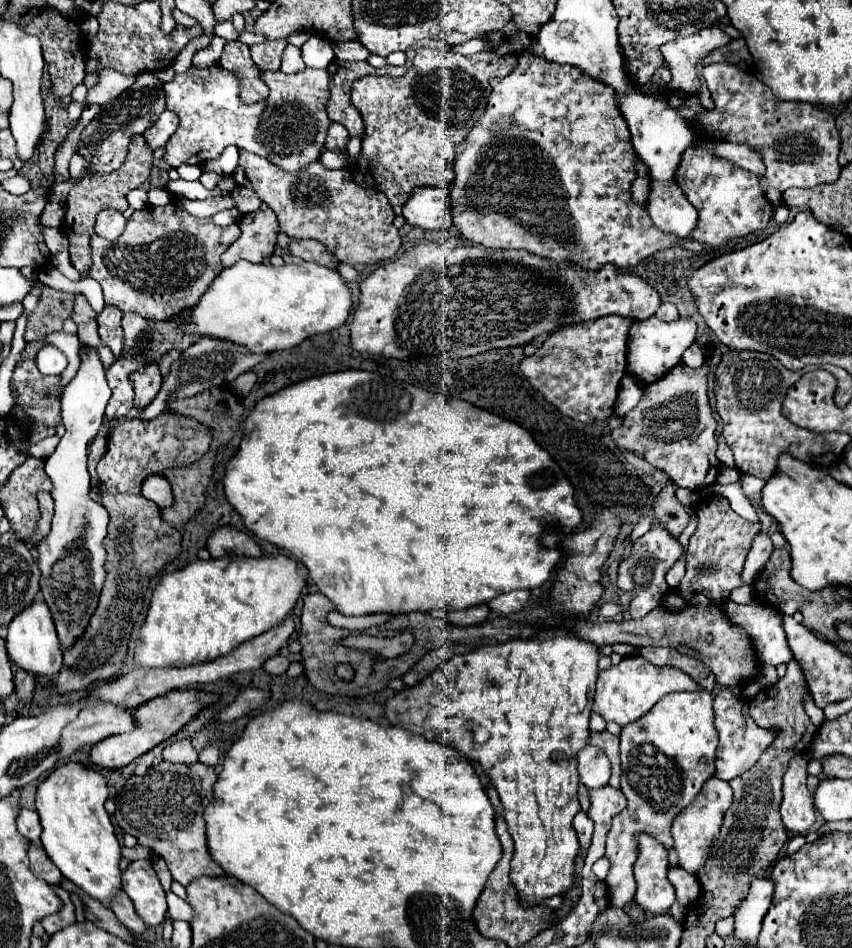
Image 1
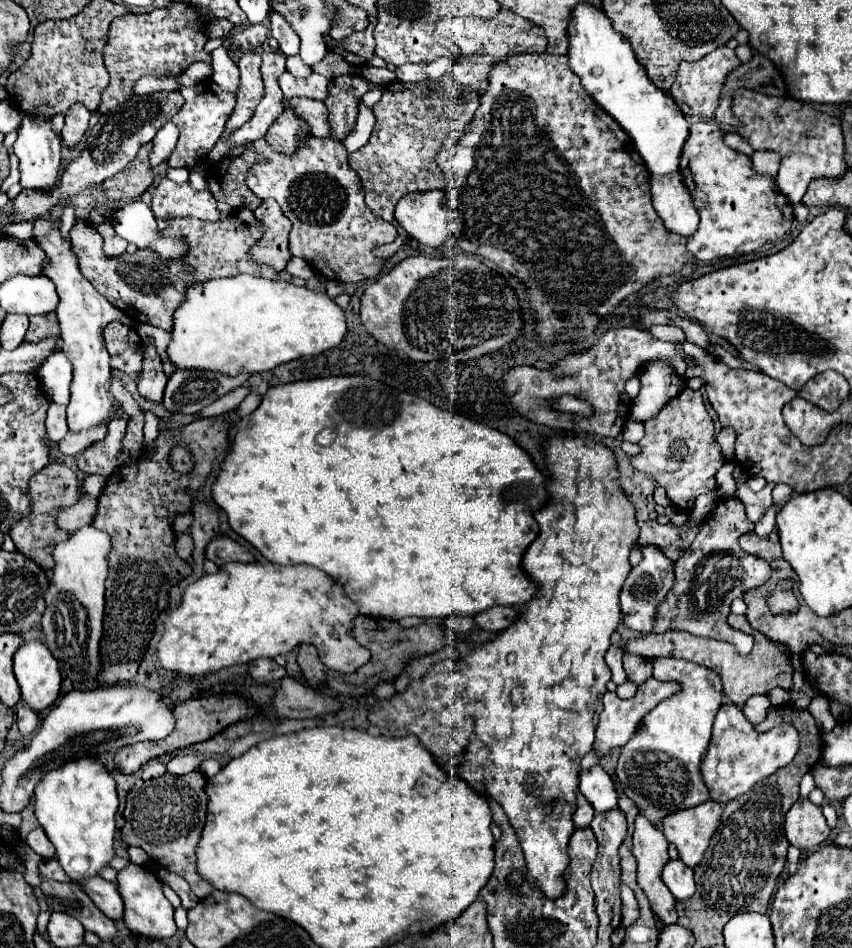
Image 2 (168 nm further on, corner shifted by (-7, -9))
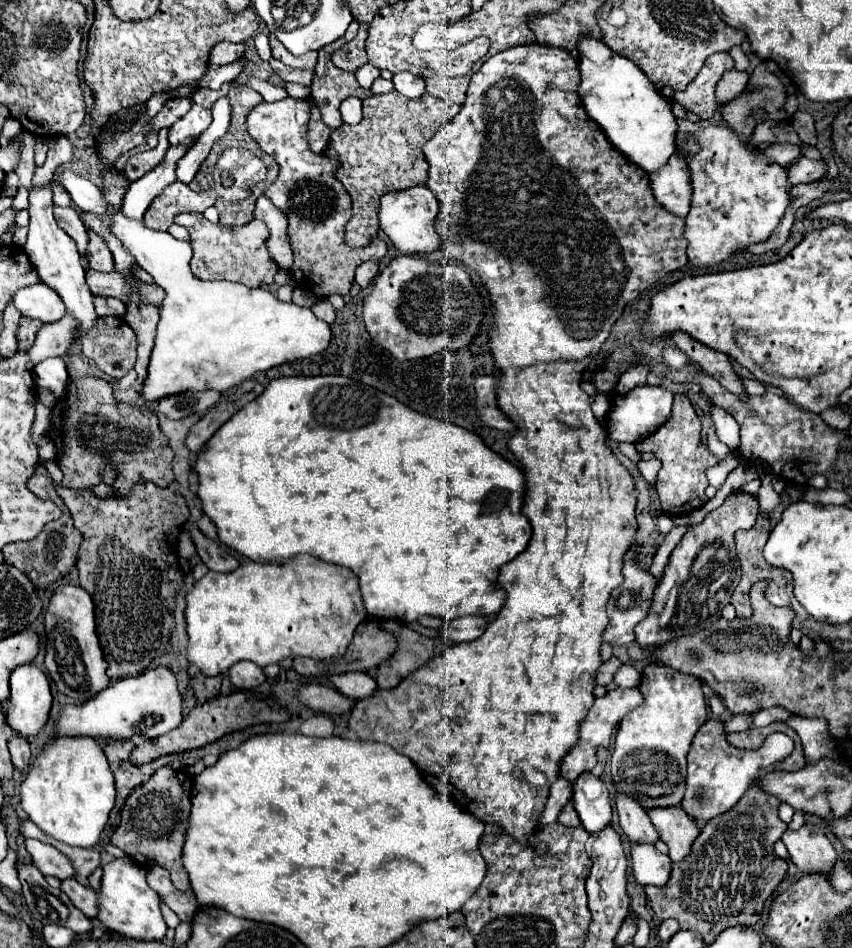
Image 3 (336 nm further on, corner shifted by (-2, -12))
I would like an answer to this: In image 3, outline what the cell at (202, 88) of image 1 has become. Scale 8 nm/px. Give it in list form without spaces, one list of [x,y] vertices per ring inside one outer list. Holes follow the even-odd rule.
[[[193,103],[191,109],[179,121],[175,121],[171,125],[169,143],[173,147],[177,147],[177,145],[191,147],[195,137],[199,137],[209,125],[211,125],[211,111],[207,107]]]

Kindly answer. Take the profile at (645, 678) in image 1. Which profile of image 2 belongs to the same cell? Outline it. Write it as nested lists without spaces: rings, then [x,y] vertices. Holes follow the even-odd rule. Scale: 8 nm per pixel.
[[[648,678],[642,686],[638,686],[638,692],[636,692],[630,700],[620,700],[620,698],[616,696],[616,692],[606,692],[604,698],[602,698],[604,710],[602,710],[602,714],[600,714],[600,722],[598,722],[598,728],[596,728],[596,742],[594,742],[594,746],[592,746],[594,754],[596,754],[598,758],[602,758],[602,756],[606,756],[612,748],[624,746],[624,744],[632,738],[632,734],[636,732],[636,728],[638,728],[638,724],[642,722],[642,718],[644,718],[656,704],[660,704],[664,698],[672,696],[676,690],[678,690],[678,684],[674,684],[674,682],[660,682],[660,680],[656,680],[656,678]]]

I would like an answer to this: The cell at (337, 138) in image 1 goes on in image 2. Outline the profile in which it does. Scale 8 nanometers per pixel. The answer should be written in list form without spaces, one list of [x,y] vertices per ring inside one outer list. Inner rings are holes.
[[[284,98],[282,104],[284,108],[290,106],[300,118],[304,118],[310,124],[314,136],[332,136],[328,120],[326,120],[328,112],[326,112],[324,102],[312,100],[312,98],[290,98],[290,100]]]

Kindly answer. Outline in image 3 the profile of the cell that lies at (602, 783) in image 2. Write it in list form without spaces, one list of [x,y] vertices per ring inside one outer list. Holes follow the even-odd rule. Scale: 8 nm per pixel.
[[[583,773],[573,783],[573,805],[583,827],[593,833],[611,823],[611,797],[603,779]]]

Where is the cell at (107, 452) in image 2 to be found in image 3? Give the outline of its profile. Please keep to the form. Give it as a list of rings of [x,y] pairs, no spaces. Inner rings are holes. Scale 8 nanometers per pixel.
[[[81,377],[71,381],[69,391],[53,407],[49,437],[57,445],[57,463],[63,471],[63,487],[93,487],[101,483],[101,467],[115,463],[119,477],[113,483],[115,493],[127,495],[135,483],[153,481],[169,487],[173,475],[173,449],[163,435],[157,415],[143,405],[125,405],[113,397],[111,385],[97,377]]]

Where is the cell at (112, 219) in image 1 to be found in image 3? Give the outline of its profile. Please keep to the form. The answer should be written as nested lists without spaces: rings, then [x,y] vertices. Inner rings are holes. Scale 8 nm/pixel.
[[[89,231],[89,267],[95,271],[103,271],[103,273],[109,273],[115,269],[113,255],[107,243],[95,231]]]

